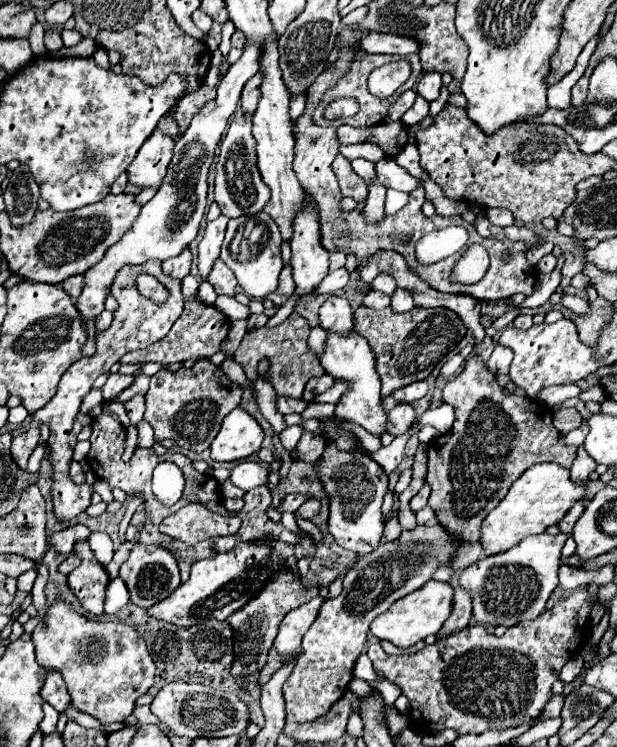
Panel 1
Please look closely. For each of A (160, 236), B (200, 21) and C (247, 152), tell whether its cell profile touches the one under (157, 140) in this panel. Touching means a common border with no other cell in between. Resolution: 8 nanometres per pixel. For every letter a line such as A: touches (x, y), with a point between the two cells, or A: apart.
A: touches (168, 164)
B: apart
C: apart

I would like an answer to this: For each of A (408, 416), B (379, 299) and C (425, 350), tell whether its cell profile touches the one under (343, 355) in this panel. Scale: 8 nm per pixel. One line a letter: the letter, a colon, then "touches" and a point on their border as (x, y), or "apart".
A: touches (387, 421)
B: apart
C: touches (374, 358)

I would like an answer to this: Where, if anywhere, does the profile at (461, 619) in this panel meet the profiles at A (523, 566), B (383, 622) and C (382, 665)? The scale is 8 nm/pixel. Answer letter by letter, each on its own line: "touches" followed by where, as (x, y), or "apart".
A: touches (466, 591)
B: touches (451, 609)
C: touches (453, 633)

